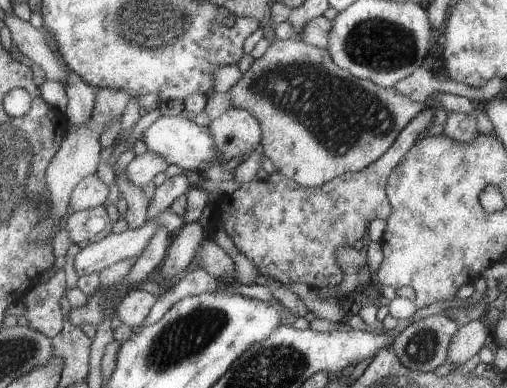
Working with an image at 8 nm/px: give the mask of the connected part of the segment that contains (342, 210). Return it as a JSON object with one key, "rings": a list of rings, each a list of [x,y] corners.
{"rings":[[[432,106],[415,121],[411,121],[403,135],[395,141],[391,150],[387,151],[378,161],[361,172],[351,172],[339,175],[331,182],[320,187],[306,187],[297,181],[283,178],[279,183],[270,183],[268,180],[241,184],[234,193],[218,195],[214,203],[213,219],[249,261],[257,267],[262,275],[273,277],[284,285],[304,284],[310,289],[319,291],[322,288],[337,286],[343,282],[343,269],[337,263],[337,249],[341,247],[353,248],[357,241],[367,241],[369,225],[375,219],[388,221],[394,208],[388,197],[388,183],[395,167],[403,162],[409,151],[421,140],[421,133],[433,125],[435,111]]]}

